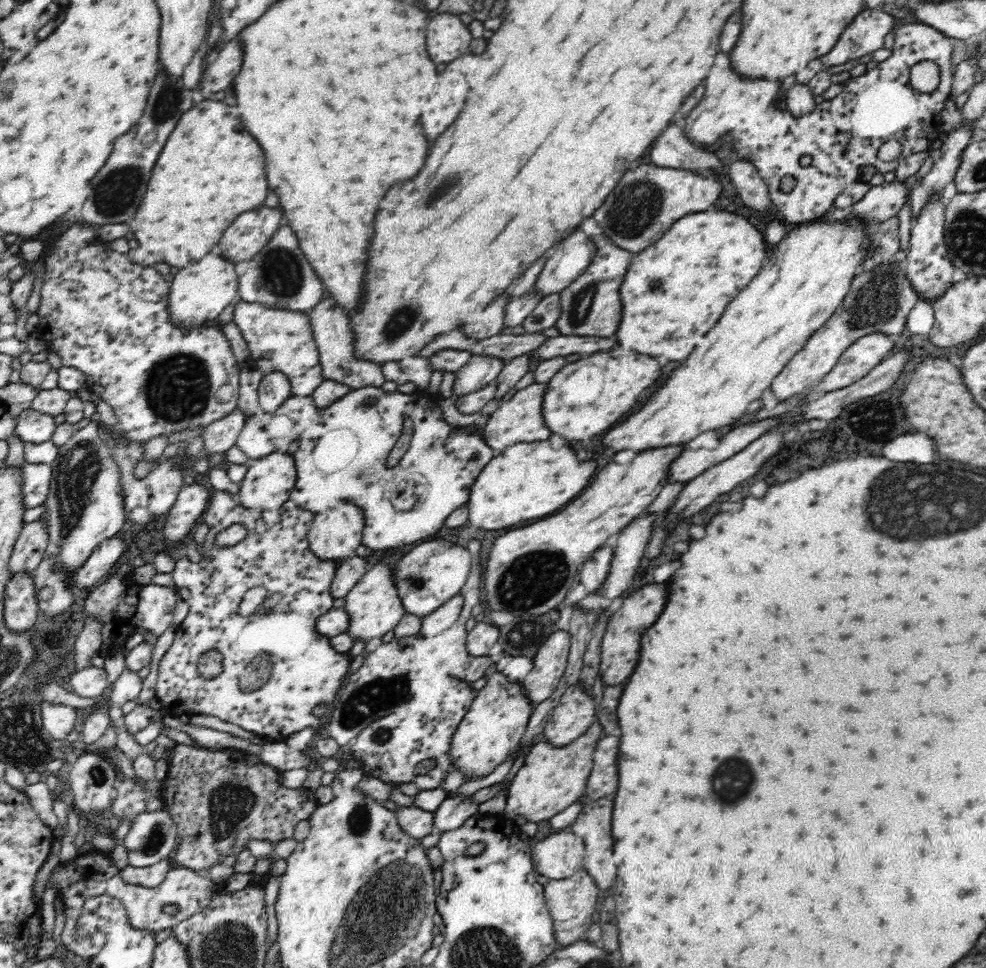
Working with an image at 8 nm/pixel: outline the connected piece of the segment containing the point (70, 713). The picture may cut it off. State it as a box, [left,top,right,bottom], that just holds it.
[42,701,76,740]

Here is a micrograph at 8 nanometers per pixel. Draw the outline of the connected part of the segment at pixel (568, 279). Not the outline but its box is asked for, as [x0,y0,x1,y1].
[532,231,596,297]

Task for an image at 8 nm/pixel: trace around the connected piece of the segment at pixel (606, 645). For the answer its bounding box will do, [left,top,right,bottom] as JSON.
[600,584,668,686]

